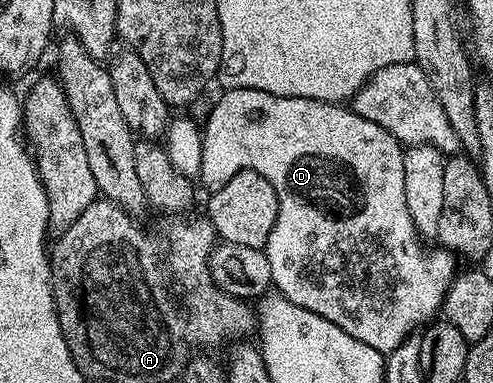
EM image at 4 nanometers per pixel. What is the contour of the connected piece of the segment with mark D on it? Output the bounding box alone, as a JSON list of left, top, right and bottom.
[199,88,451,355]

